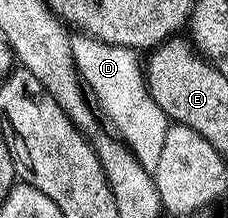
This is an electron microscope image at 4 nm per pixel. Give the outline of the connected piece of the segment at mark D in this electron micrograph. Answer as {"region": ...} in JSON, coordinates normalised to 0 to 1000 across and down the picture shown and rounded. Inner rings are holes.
{"region":[[[325,156],[307,170],[316,266],[342,307],[364,390],[430,454],[425,491],[447,491],[443,528],[500,564],[496,601],[513,610],[570,702],[667,798],[684,780],[684,743],[702,743],[702,683],[719,670],[719,615],[750,555],[728,546],[719,505],[684,486],[667,431],[640,390],[640,339],[627,280],[605,280],[610,243],[583,220],[526,202],[465,202],[408,165]]]}

